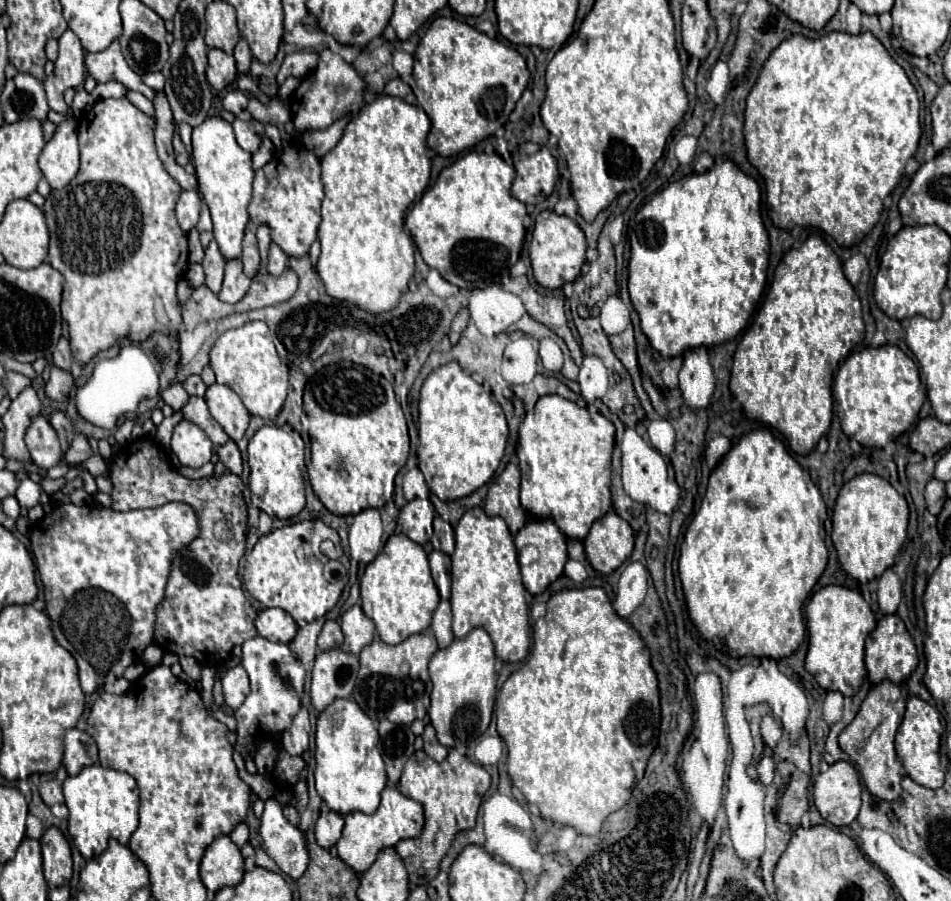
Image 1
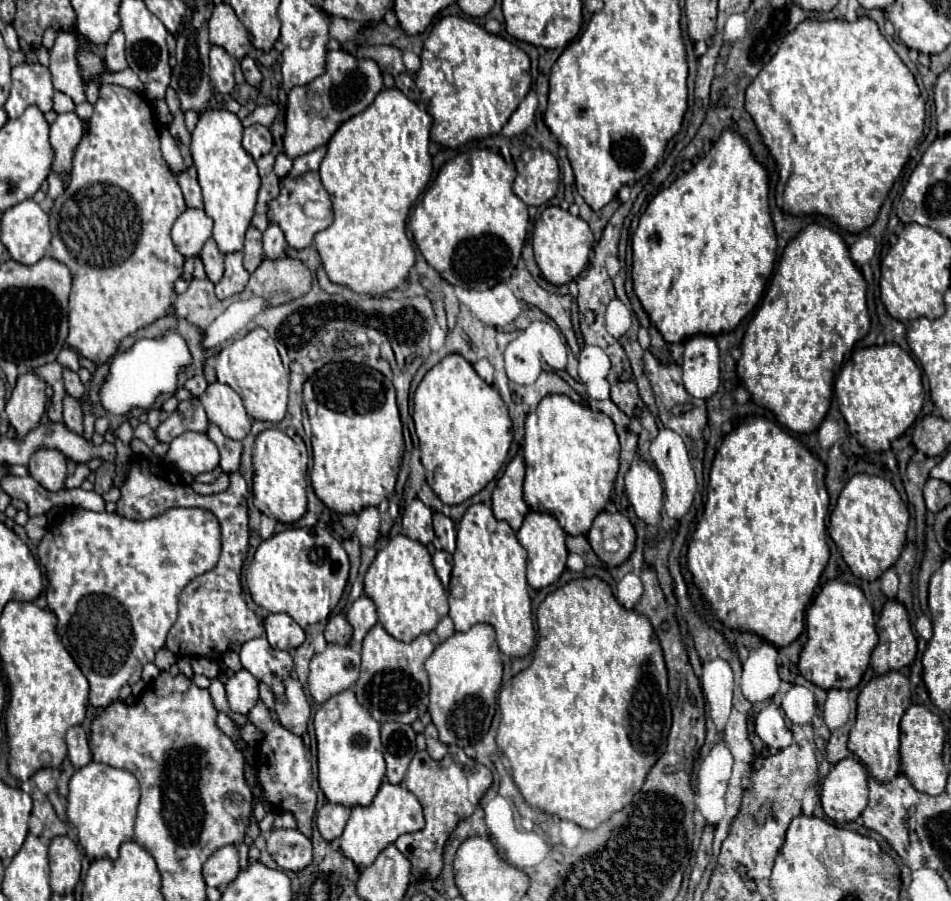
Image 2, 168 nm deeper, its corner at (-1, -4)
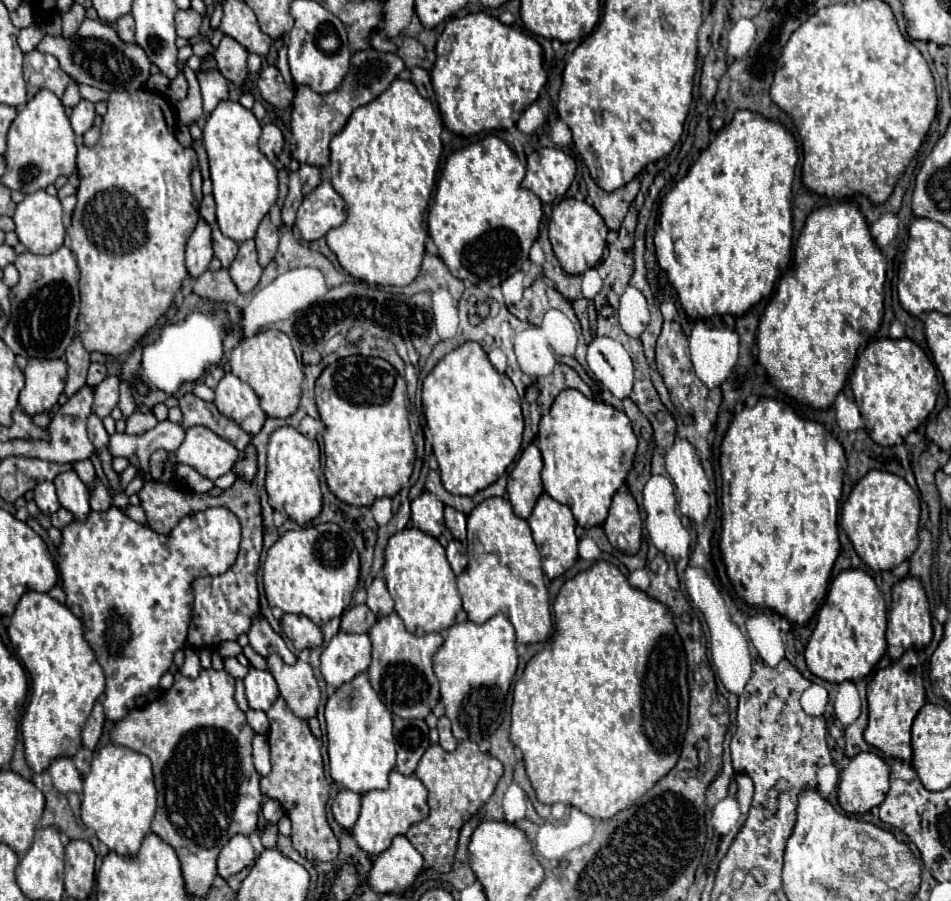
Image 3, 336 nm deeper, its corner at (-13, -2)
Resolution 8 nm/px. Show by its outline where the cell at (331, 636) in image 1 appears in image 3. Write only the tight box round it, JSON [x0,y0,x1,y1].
[341,604,377,634]

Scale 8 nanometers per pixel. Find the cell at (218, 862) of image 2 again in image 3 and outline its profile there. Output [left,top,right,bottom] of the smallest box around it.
[217,834,255,878]

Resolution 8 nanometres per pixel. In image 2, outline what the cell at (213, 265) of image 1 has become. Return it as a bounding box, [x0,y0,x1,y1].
[201,238,225,282]

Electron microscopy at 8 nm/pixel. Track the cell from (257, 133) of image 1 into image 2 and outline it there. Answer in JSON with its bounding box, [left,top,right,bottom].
[243,124,273,160]

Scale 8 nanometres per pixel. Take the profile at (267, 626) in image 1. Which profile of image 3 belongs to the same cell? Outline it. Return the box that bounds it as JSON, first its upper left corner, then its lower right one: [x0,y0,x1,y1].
[281,614,323,650]

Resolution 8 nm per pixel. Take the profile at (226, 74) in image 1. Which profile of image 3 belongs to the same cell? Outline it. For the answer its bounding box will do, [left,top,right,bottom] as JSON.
[215,36,249,86]

